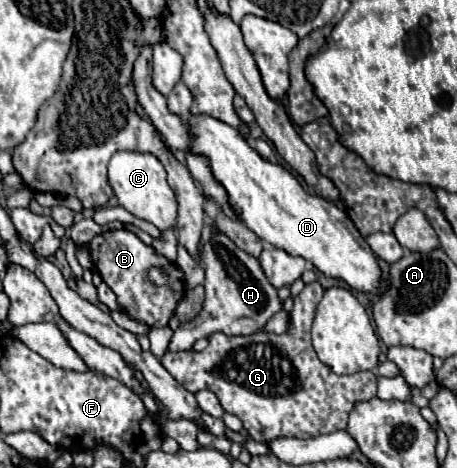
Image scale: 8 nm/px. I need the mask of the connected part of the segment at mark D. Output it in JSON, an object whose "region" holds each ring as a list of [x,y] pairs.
{"region":[[[207,115],[189,117],[193,151],[211,161],[215,179],[227,189],[231,205],[239,211],[239,219],[263,241],[313,263],[323,275],[345,281],[359,293],[375,293],[381,285],[381,267],[363,239],[351,225],[347,213],[335,203],[309,195],[301,183],[281,165],[261,159],[237,129]]]}

